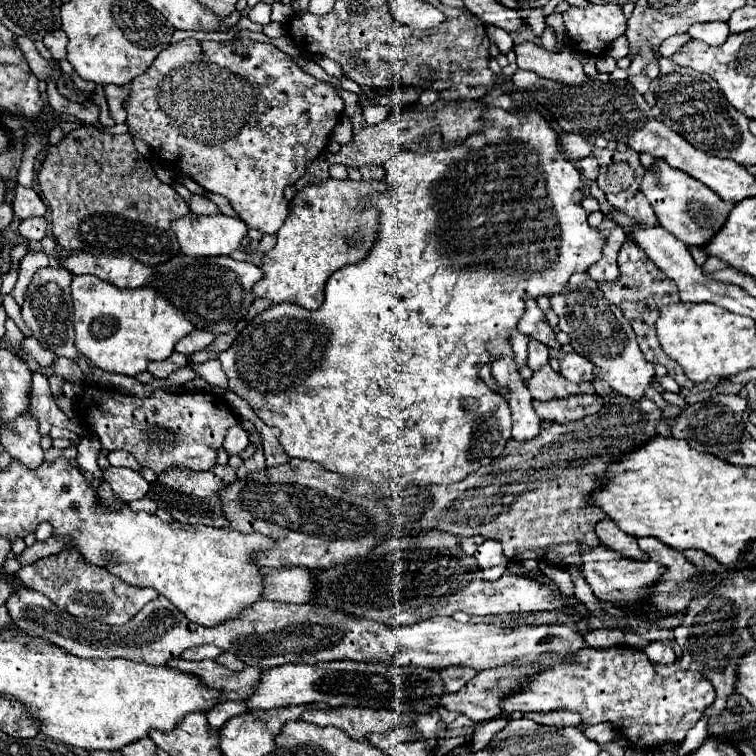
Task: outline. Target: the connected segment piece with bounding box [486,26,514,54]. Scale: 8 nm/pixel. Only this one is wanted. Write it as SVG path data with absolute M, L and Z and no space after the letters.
M486 26L486 32L488 32L490 38L494 38L494 42L496 42L496 46L500 48L502 54L506 54L508 50L514 48L514 38L512 38L510 32L506 32L506 30L496 30L494 26Z

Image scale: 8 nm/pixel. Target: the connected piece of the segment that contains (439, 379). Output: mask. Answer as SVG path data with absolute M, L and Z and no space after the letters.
M486 104L482 106L482 122L484 128L480 132L470 134L460 142L460 146L450 150L452 160L444 160L444 148L426 154L400 150L396 156L392 156L384 164L384 180L390 186L390 204L386 204L386 210L384 204L380 204L378 238L366 258L340 268L328 278L326 300L320 310L310 312L310 318L286 318L286 304L272 304L268 310L256 316L238 334L236 342L218 358L230 380L232 392L244 398L256 416L262 418L268 426L276 426L282 432L280 444L284 450L292 458L306 458L324 464L328 470L354 480L354 484L344 484L344 490L352 490L354 494L380 494L396 498L410 486L452 484L500 456L504 444L510 440L512 420L506 400L498 396L498 392L490 390L478 376L480 368L484 366L482 356L488 356L488 364L492 364L488 342L498 336L510 340L510 332L516 328L524 314L524 296L536 300L538 296L550 298L552 294L560 294L574 272L586 272L602 256L604 232L588 224L588 212L582 206L582 174L576 170L572 160L564 158L562 148L558 146L558 136L550 122L526 106L518 110L500 110Z

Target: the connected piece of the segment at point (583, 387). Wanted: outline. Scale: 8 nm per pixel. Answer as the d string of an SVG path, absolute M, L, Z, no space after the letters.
M550 364L536 370L532 374L532 378L526 380L526 386L534 400L562 400L562 398L570 398L570 396L578 396L578 394L596 396L592 382L572 384L572 382L564 380L558 372L554 372L550 368Z

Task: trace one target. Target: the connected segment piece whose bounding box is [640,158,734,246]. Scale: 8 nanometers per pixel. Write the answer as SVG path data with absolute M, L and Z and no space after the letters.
M656 158L654 164L646 168L640 192L652 204L660 226L688 246L704 246L704 242L708 242L708 238L712 238L712 234L724 224L728 212L734 206L732 202L724 202L716 192L712 192L696 178L668 166L664 158Z

